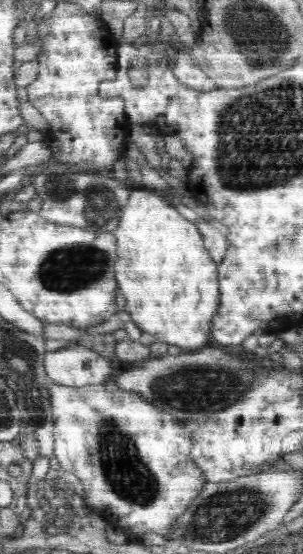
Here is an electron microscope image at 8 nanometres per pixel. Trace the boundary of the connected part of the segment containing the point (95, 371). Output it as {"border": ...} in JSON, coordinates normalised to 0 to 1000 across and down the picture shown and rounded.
{"border":[[[248,619],[231,626],[211,626],[175,635],[155,635],[142,650],[142,659],[162,682],[162,690],[195,693],[198,697],[290,697],[304,693],[340,693],[370,682],[370,670],[380,664],[370,661],[370,653],[356,646],[343,646],[337,641],[297,632],[294,626],[264,625]]]}

